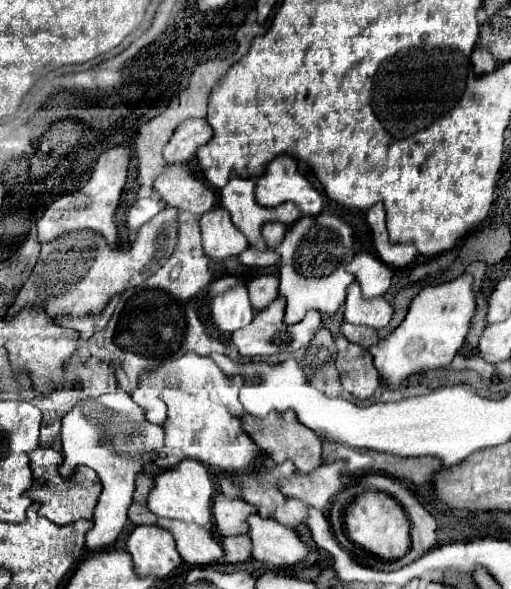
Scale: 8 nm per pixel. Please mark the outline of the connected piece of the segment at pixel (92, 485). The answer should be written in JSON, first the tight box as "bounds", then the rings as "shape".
{"bounds":[27,448,101,524],"shape":[[[37,448],[29,454],[29,466],[33,470],[33,486],[27,490],[27,496],[33,502],[39,502],[39,514],[53,520],[55,524],[69,524],[75,520],[91,520],[93,510],[97,506],[99,494],[101,494],[101,482],[97,474],[89,468],[77,470],[73,478],[63,478],[59,474],[59,468],[63,464],[63,456],[51,448]]]}

